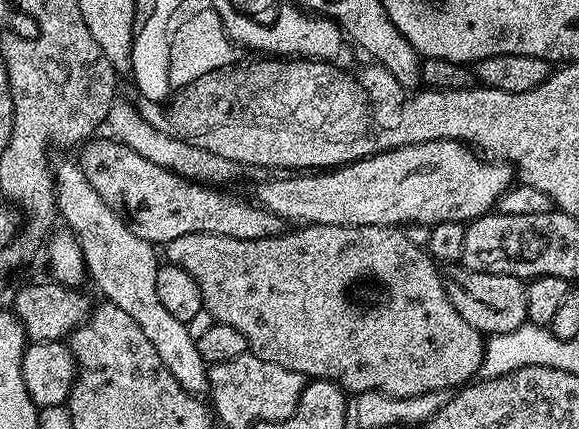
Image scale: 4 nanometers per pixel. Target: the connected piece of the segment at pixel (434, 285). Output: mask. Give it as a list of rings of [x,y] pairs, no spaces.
[[[303,224],[298,228],[288,229],[282,234],[261,240],[233,240],[229,236],[213,236],[212,234],[190,234],[177,236],[177,240],[169,240],[165,244],[166,261],[172,266],[183,266],[193,280],[197,280],[197,288],[201,288],[204,311],[214,321],[229,324],[241,332],[247,341],[247,349],[261,360],[269,360],[269,364],[281,364],[281,368],[289,368],[303,375],[307,380],[336,382],[344,392],[352,395],[376,390],[394,398],[408,398],[428,392],[438,391],[438,386],[451,386],[454,382],[462,383],[470,379],[471,373],[480,369],[483,361],[484,335],[474,330],[453,308],[449,296],[443,287],[443,276],[434,258],[411,238],[403,235],[398,226],[316,226]]]

